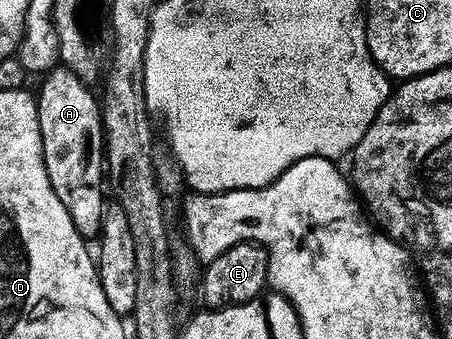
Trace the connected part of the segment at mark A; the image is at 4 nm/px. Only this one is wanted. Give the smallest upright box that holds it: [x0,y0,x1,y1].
[36,65,106,241]

